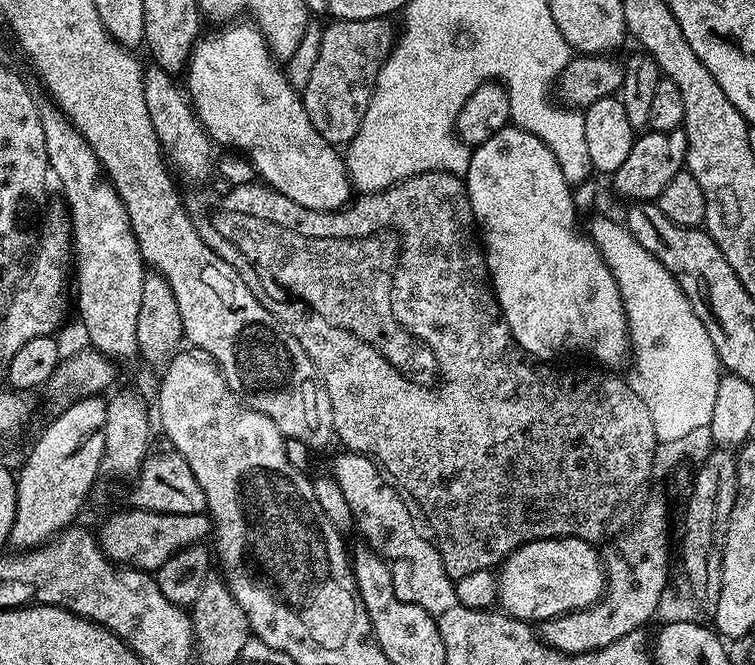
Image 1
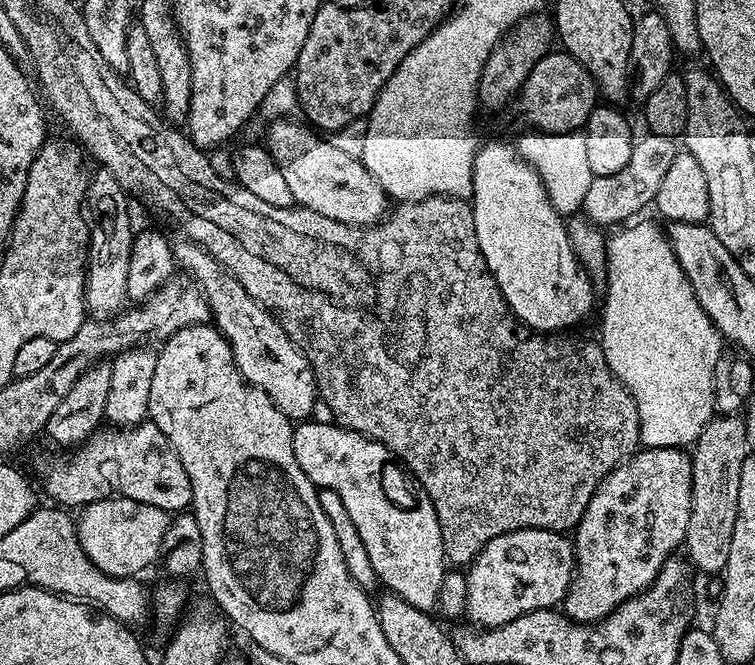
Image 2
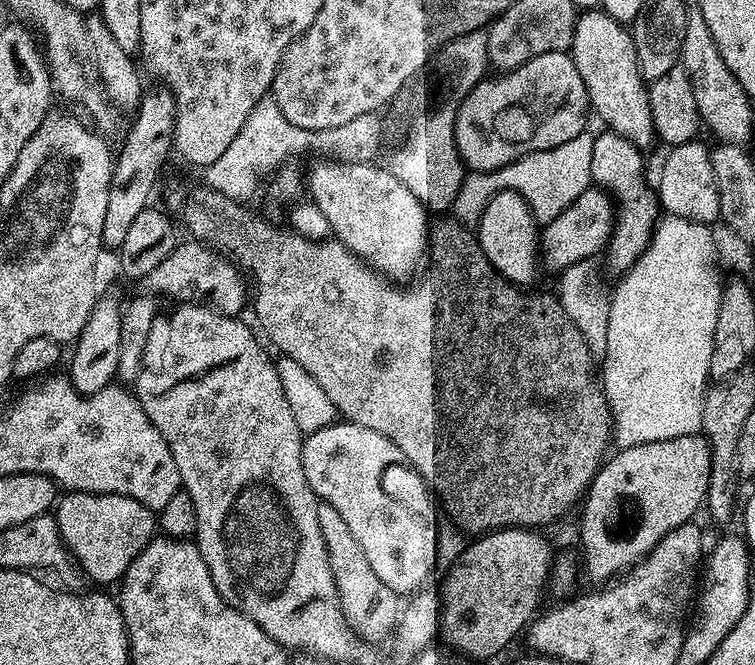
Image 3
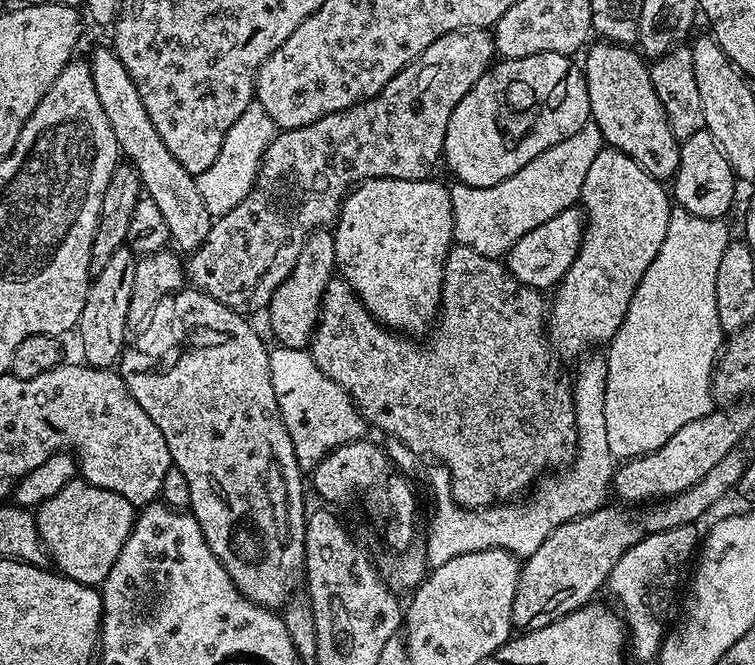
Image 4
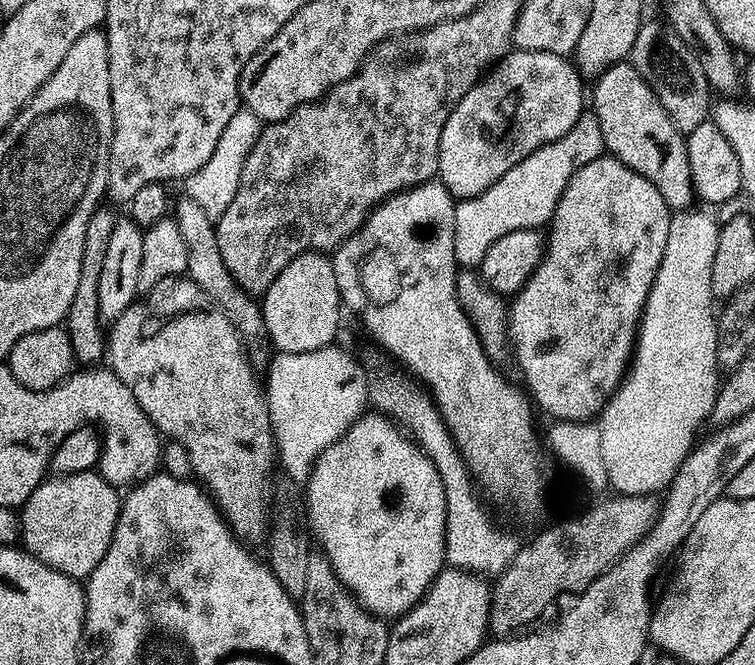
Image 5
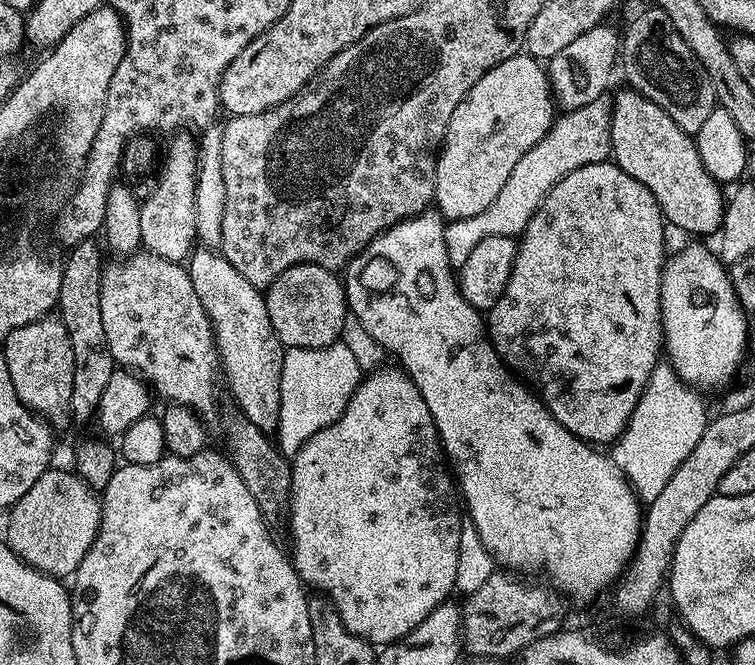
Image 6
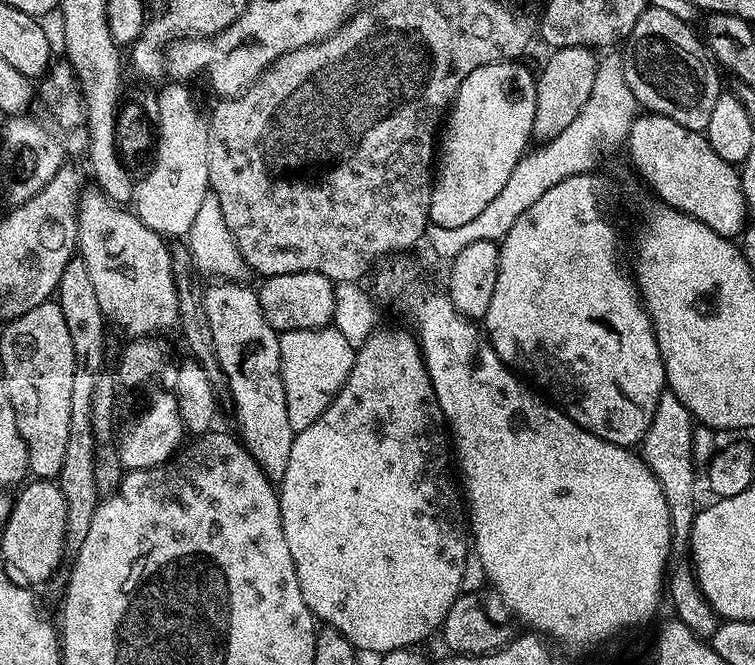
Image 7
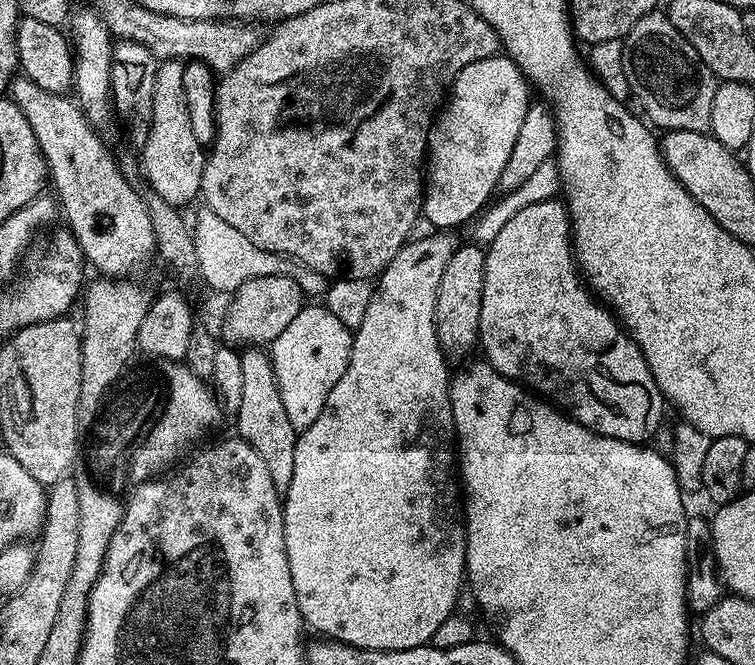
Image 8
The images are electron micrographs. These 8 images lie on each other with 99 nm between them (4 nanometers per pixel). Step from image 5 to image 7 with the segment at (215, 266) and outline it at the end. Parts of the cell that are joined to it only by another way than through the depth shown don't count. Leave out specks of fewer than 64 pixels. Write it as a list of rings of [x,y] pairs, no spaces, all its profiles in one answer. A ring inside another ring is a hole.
[[[244,282],[209,283],[204,290],[206,318],[210,318],[210,334],[214,334],[214,350],[220,368],[224,372],[224,380],[232,391],[232,404],[236,407],[236,420],[240,423],[239,437],[248,453],[256,459],[258,466],[268,475],[269,480],[279,482],[286,474],[286,466],[290,466],[290,446],[294,435],[290,418],[286,414],[280,337],[262,314],[257,289],[247,288],[246,285],[247,283]]]

